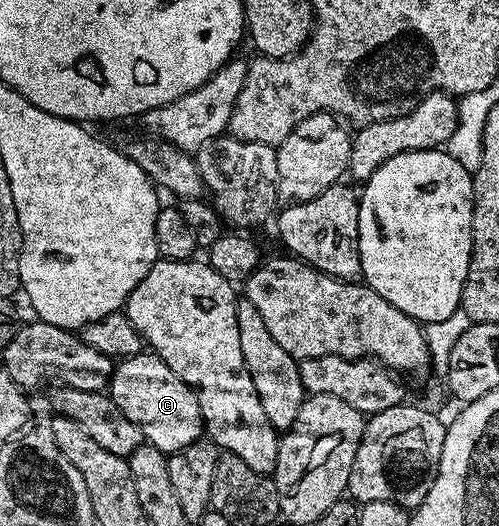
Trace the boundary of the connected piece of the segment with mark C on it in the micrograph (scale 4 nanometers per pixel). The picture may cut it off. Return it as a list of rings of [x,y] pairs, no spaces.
[[[144,352],[122,359],[109,378],[109,397],[141,428],[144,439],[165,455],[184,450],[204,437],[205,427],[197,396],[190,386],[177,376],[154,353]]]

